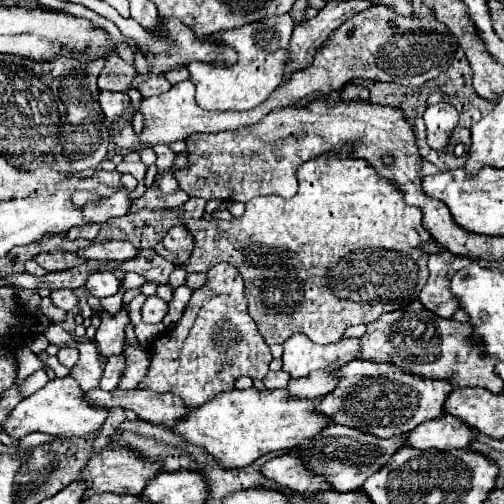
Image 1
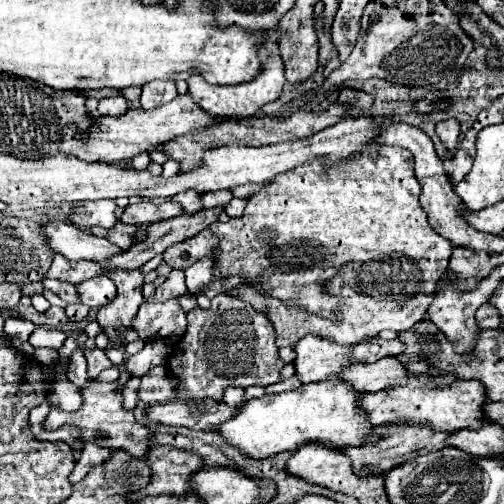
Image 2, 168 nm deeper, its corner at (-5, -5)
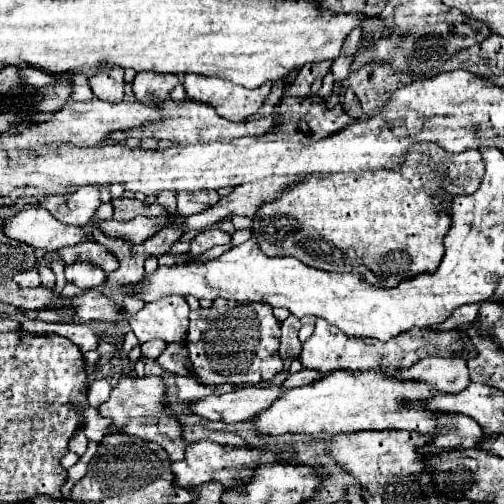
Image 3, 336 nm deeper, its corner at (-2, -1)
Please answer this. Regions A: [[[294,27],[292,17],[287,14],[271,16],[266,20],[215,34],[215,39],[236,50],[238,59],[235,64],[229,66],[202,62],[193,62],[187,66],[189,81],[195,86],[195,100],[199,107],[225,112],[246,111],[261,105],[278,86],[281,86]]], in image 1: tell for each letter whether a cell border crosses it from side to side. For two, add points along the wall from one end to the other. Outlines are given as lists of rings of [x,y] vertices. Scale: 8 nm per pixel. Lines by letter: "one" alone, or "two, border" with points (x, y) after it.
A: one

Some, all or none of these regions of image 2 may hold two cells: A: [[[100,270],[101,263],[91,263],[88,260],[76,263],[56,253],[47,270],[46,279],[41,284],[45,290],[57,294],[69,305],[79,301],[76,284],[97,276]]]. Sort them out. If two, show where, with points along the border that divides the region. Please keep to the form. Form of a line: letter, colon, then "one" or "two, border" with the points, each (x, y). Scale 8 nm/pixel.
A: two, border (46, 277), (54, 277), (75, 285)

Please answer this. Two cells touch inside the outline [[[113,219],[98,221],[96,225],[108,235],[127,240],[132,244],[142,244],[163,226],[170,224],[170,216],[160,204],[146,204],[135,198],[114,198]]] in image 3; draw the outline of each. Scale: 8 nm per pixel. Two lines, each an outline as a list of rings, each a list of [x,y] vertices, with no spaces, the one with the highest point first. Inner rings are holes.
[[[125,197],[114,198],[112,206],[114,206],[113,220],[118,222],[127,222],[133,220],[138,215],[149,217],[167,215],[166,209],[160,204],[146,204],[135,198]]]
[[[168,214],[155,217],[138,215],[127,222],[105,219],[96,223],[106,234],[122,238],[132,244],[142,244],[146,240],[152,239],[152,236],[167,224],[170,224]]]

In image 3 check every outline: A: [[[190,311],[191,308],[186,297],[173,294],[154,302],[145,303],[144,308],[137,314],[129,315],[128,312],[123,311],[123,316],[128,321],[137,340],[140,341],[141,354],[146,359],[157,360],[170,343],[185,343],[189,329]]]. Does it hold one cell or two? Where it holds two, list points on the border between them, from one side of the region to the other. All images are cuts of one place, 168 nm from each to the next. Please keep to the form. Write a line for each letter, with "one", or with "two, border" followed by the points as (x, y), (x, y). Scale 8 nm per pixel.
A: two, border (141, 344), (144, 341), (155, 338), (163, 339), (169, 344)

